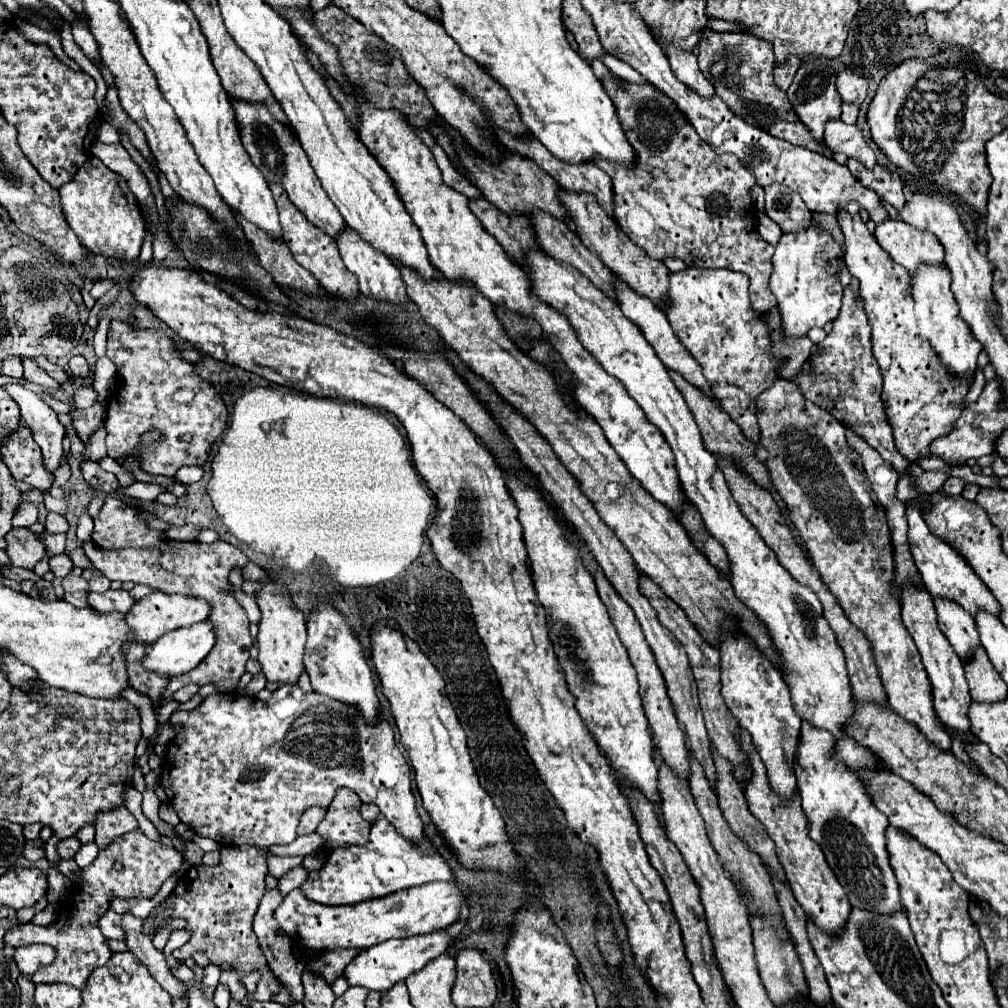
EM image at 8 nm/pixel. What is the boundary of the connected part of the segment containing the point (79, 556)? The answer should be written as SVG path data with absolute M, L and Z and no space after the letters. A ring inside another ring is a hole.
M74 548L72 552L68 552L68 558L72 558L72 562L74 562L78 568L82 568L82 570L92 568L92 566L90 566L90 560L86 558L86 554L84 554L82 548Z

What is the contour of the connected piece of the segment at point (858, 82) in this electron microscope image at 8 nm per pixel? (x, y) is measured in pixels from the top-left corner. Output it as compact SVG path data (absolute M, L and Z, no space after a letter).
M842 70L838 74L838 92L842 96L844 102L852 102L852 104L862 104L866 98L866 90L868 90L868 82L866 78L862 78L860 74L852 72L852 70Z

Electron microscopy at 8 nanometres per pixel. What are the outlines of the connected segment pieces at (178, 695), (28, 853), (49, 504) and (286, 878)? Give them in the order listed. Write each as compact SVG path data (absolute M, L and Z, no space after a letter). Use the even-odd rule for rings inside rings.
M188 684L188 686L180 688L180 690L176 690L176 692L172 694L172 698L182 704L182 702L188 702L196 692L198 692L198 686L196 686L196 684Z
M42 840L26 842L22 856L28 858L28 860L40 860L40 858L44 858L44 842Z
M43 492L43 499L45 503L45 507L48 511L55 512L58 514L66 514L68 511L68 500L66 499L56 499L50 496L47 492ZM56 499L56 502L54 502Z
M296 866L292 868L288 874L284 874L280 880L278 880L278 890L282 896L286 896L290 890L302 886L302 882L306 882L306 870L302 866Z

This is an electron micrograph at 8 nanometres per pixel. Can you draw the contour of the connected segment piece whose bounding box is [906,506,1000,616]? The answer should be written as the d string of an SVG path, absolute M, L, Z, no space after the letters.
M906 506L906 520L908 520L910 552L914 556L914 564L916 564L918 572L922 574L924 586L930 590L930 594L934 598L948 598L948 600L958 602L972 616L978 610L986 610L986 612L998 616L1000 614L998 602L990 594L990 590L986 590L986 584L974 574L974 570L964 562L964 558L954 548L944 546L944 542L940 542L940 538L934 538L934 534L930 534L926 522L922 520L918 506Z

